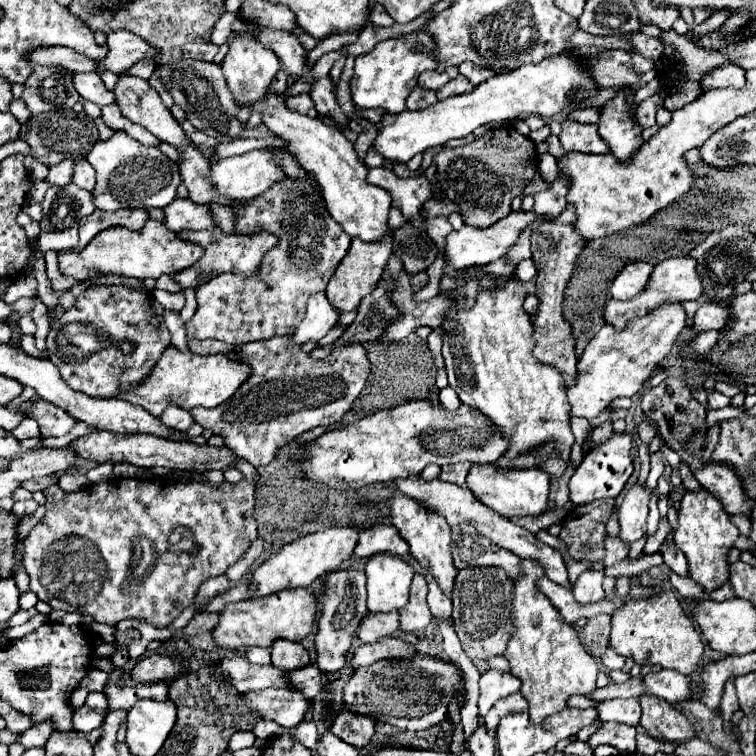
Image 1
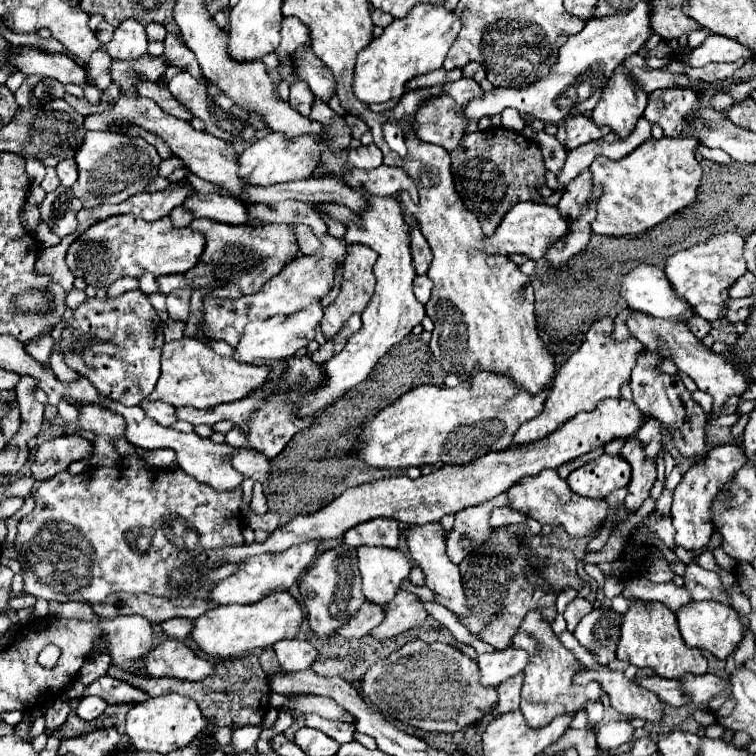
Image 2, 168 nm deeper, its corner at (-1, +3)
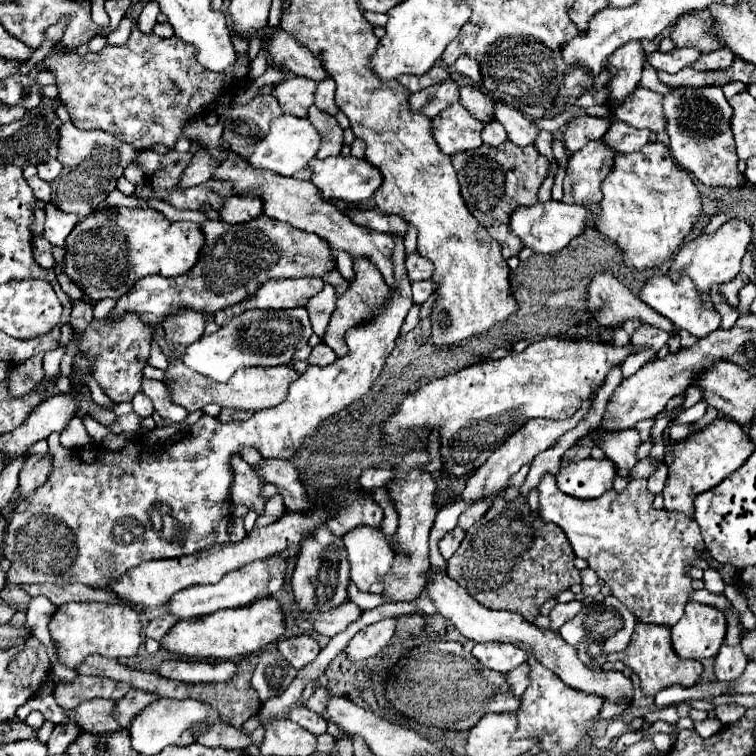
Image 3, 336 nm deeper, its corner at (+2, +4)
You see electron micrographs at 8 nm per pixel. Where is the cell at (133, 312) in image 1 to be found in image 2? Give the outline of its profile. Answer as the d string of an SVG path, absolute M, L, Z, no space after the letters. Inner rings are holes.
M128 291L120 297L86 299L62 333L60 353L66 365L100 391L100 395L122 405L138 405L146 399L160 377L160 353L164 345L162 321L148 297L140 291Z

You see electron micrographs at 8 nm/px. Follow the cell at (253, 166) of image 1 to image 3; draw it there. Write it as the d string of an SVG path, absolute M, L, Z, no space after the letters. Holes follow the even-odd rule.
M281 114L271 122L271 130L263 140L255 144L255 150L249 158L249 164L253 168L261 170L273 170L281 176L293 176L297 170L303 170L309 166L309 162L317 156L319 150L319 132L313 128L313 124L307 118L297 118L289 114Z

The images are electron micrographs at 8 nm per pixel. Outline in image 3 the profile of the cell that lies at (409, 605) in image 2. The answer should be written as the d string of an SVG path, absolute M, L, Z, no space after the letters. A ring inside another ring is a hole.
M385 618L379 620L375 624L369 624L367 628L359 630L353 640L349 642L349 646L345 648L347 656L351 660L365 660L375 656L395 634L397 628L397 620L395 618Z

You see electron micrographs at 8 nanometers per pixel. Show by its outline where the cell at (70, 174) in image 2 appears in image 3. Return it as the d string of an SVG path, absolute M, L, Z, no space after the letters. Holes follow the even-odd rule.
M47 160L45 164L39 164L37 166L37 170L39 170L39 174L37 176L41 176L43 180L47 180L47 182L53 182L59 174L61 174L61 170L63 170L63 166L61 166L61 162L59 160Z

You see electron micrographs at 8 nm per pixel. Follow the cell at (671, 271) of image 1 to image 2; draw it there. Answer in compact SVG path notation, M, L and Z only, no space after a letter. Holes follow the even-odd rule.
M720 233L710 237L704 243L698 243L690 249L684 249L676 255L672 255L666 261L666 275L674 287L674 291L684 297L694 311L704 317L706 321L716 321L724 317L724 305L722 291L728 289L738 277L746 273L746 261L744 261L744 237L738 233Z

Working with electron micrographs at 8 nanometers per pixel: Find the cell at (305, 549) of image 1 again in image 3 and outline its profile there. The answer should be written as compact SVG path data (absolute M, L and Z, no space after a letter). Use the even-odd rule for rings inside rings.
M271 556L265 560L255 560L251 564L245 564L229 574L223 576L221 582L217 584L207 584L207 586L191 586L185 588L183 592L177 592L177 596L173 596L167 604L169 612L175 614L181 620L187 618L199 618L211 612L217 612L221 608L241 608L241 606L249 606L253 602L257 602L259 598L271 596L275 594L283 582L285 582L285 574L287 574L287 558L283 556Z

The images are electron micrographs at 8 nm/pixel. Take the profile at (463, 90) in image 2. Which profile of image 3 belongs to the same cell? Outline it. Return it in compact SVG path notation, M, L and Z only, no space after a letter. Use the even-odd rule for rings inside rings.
M473 86L459 88L459 102L473 118L481 122L487 122L489 116L493 116L493 98L489 94L479 92Z

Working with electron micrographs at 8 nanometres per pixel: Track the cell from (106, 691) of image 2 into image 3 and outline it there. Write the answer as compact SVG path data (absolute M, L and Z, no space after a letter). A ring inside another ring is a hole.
M77 676L73 682L57 686L53 696L61 708L75 708L83 700L91 700L91 698L119 700L129 690L131 686L125 682L115 682L101 676Z

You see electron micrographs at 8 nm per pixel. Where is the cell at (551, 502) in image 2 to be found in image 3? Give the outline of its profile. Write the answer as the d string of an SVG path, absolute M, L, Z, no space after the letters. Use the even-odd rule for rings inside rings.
M545 474L541 484L537 486L541 518L545 522L557 524L569 538L575 556L587 560L589 568L593 568L599 578L611 588L611 596L615 596L621 604L625 604L641 622L647 624L667 624L673 626L683 616L683 608L687 604L687 596L693 590L691 578L687 574L687 562L697 558L697 550L705 552L701 532L695 520L681 516L681 512L665 512L653 508L653 494L647 490L647 478L637 478L627 484L623 492L607 490L603 496L593 500L581 500L563 494L557 488L555 476Z

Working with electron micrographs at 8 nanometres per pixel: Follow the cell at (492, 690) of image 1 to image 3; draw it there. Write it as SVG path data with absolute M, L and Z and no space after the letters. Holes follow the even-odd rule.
M481 642L471 652L485 668L507 674L527 660L527 652L505 642Z

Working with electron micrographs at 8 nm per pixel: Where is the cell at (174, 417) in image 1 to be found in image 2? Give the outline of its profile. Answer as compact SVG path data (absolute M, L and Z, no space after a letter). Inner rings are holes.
M140 401L140 407L144 409L144 413L148 413L148 417L152 417L154 421L158 421L160 425L168 427L176 421L176 413L174 413L174 407L172 405L166 405L162 401Z

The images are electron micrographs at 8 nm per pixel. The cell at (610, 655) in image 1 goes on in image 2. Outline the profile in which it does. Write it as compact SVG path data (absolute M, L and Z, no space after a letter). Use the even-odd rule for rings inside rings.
M600 607L588 613L574 629L574 637L584 645L600 665L608 665L616 659L616 647L620 641L622 615L610 607Z

